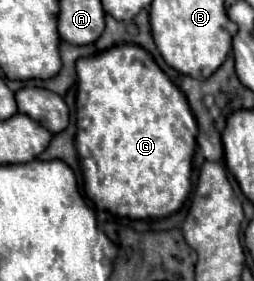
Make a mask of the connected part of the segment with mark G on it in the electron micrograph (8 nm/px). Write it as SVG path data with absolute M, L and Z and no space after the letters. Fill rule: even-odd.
M117 44L77 60L77 136L75 148L83 168L87 198L115 216L133 220L165 218L177 212L192 191L191 173L198 126L185 94L137 44Z

